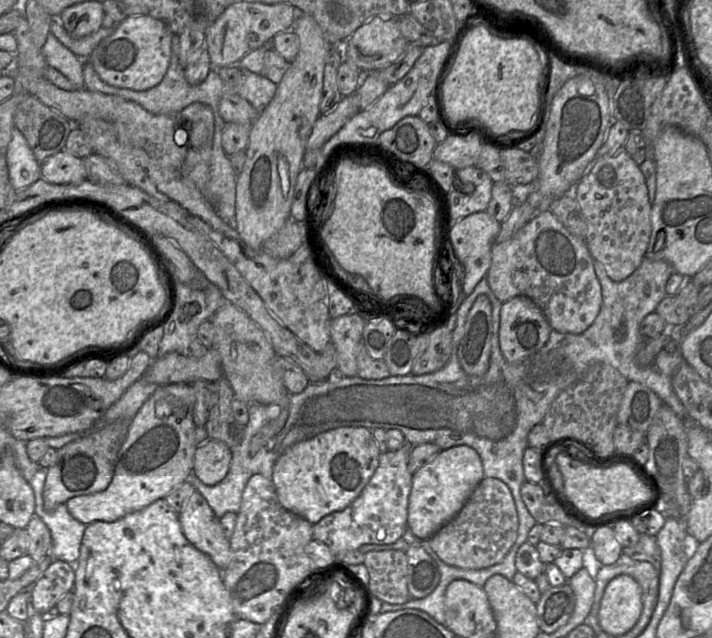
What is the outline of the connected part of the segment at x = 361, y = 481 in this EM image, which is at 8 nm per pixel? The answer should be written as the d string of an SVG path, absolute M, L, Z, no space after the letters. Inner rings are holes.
M339 427L300 441L286 449L273 466L272 482L278 500L286 510L314 525L331 513L344 510L359 496L377 469L380 454L372 430L365 427Z

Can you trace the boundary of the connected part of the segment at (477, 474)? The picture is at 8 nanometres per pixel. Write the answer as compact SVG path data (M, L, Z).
M459 445L440 450L413 474L408 503L408 527L418 538L430 539L461 511L484 478L481 458L470 446Z

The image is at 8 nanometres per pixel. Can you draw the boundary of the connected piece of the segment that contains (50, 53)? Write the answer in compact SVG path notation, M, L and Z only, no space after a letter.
M51 32L41 48L47 64L68 78L76 89L83 89L83 66L86 62L65 47Z

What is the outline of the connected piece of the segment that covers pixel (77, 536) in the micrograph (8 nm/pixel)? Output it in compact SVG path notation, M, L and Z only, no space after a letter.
M41 467L30 481L35 496L35 511L48 527L52 545L50 555L55 560L70 564L77 562L80 555L80 546L87 525L71 516L66 504L61 504L52 512L44 509L43 489L47 477L47 469Z

